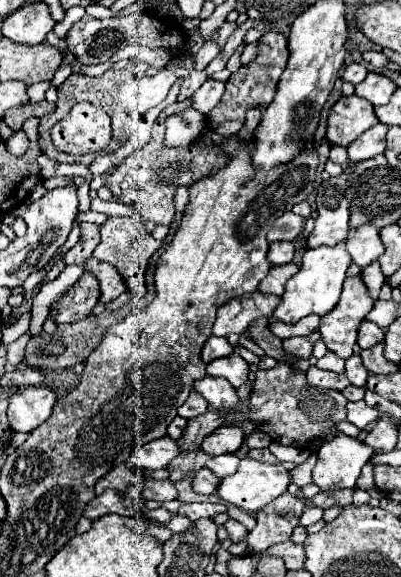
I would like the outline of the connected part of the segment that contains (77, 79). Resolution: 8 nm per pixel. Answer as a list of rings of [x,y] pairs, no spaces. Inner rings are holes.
[[[132,62],[122,69],[110,68],[104,75],[100,75],[100,77],[82,77],[82,75],[72,73],[72,75],[58,87],[58,101],[56,101],[58,107],[56,107],[56,111],[50,113],[50,115],[40,117],[40,123],[38,123],[38,135],[40,135],[40,137],[38,137],[38,143],[40,143],[42,153],[44,153],[48,159],[56,161],[56,163],[84,163],[84,165],[90,165],[90,163],[94,161],[96,155],[74,155],[74,157],[72,157],[72,155],[60,153],[60,151],[54,147],[52,139],[50,139],[50,129],[52,129],[52,125],[54,125],[56,121],[60,121],[60,119],[72,109],[72,105],[78,103],[78,101],[90,101],[90,103],[96,103],[96,105],[100,105],[100,107],[106,109],[106,113],[112,117],[112,129],[114,129],[114,133],[112,133],[112,143],[108,145],[106,151],[112,153],[112,151],[116,151],[118,147],[122,147],[122,145],[128,141],[128,129],[124,129],[124,123],[126,123],[126,117],[128,117],[128,115],[126,115],[124,109],[120,107],[120,103],[118,103],[118,99],[116,99],[116,93],[118,93],[118,87],[122,85],[122,81],[128,81],[128,78],[133,78],[133,76],[139,75],[139,73],[142,72],[143,77],[145,77],[148,67],[149,65],[145,62]]]

